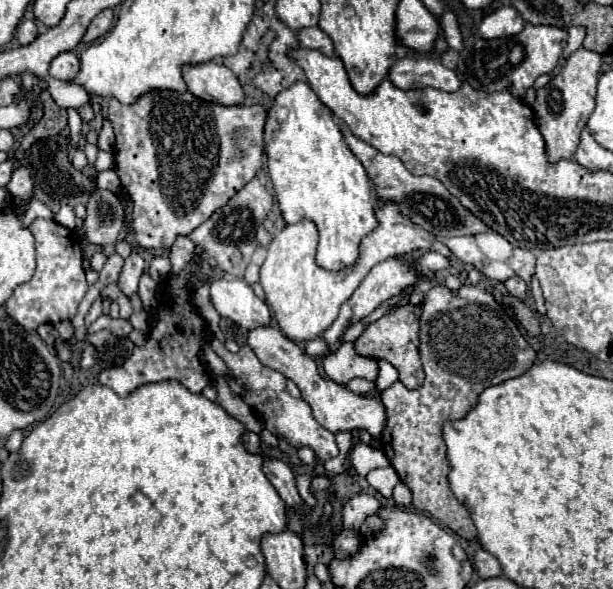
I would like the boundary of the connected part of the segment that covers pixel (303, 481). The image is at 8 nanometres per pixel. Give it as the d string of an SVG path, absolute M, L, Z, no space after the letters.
M300 474L296 476L296 486L298 486L298 492L302 496L302 500L308 504L308 506L316 506L316 500L310 492L310 482L312 482L312 474Z

